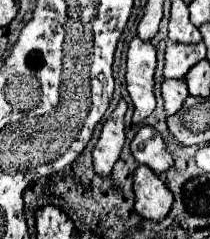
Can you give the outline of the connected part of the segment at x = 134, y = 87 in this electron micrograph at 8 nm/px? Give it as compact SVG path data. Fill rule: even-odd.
M134 37L128 49L126 61L126 83L128 93L134 103L134 123L142 123L156 107L154 99L154 69L156 69L156 51L148 41Z

